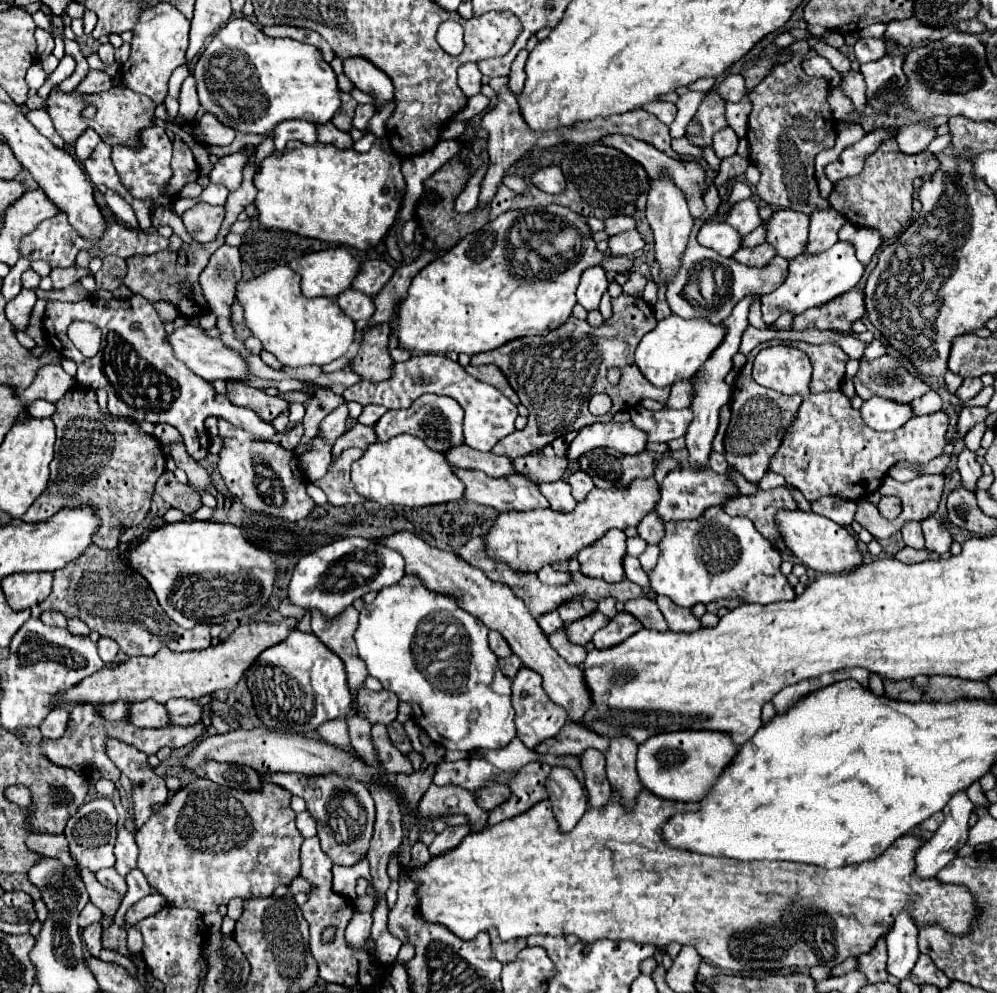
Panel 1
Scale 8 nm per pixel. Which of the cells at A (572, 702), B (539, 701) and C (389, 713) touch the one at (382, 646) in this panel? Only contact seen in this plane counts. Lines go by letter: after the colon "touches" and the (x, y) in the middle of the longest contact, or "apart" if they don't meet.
A: touches (450, 597)
B: touches (513, 708)
C: touches (392, 693)

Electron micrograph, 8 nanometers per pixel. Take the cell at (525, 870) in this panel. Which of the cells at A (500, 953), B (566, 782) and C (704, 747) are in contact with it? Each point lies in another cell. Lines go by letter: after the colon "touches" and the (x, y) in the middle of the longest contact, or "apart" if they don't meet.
A: touches (501, 938)
B: touches (573, 827)
C: touches (668, 799)

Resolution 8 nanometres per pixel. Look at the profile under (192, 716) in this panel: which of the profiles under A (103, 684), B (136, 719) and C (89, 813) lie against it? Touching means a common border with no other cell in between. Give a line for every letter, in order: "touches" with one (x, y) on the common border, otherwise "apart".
A: touches (183, 698)
B: touches (167, 714)
C: apart

